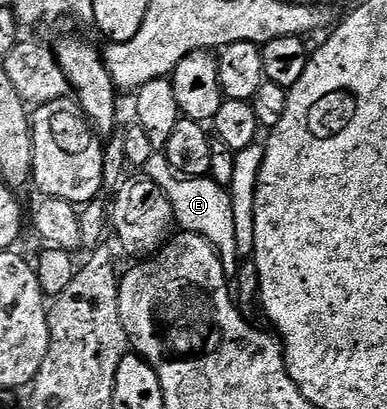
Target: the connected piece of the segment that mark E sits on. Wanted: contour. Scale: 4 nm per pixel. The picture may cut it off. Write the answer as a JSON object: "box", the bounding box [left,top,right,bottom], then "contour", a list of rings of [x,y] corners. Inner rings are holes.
{"box":[146,151,238,279],"contour":[[[156,151],[156,154],[149,159],[146,177],[168,196],[177,226],[185,232],[197,234],[210,242],[212,248],[220,255],[220,265],[223,267],[225,276],[230,279],[235,277],[238,268],[238,254],[235,247],[234,217],[231,213],[229,194],[223,188],[220,190],[207,176],[182,177],[175,173],[168,166],[168,160],[164,157],[163,152],[160,151]]]}

